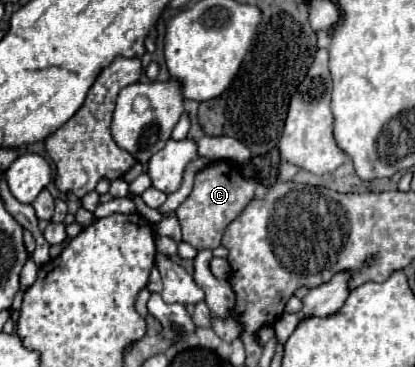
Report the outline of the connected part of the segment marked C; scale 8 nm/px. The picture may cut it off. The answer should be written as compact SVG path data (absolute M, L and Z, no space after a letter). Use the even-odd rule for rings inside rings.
M213 160L211 164L207 164L203 170L195 174L193 192L175 210L183 230L183 240L197 250L203 250L203 248L213 250L221 246L223 232L227 230L231 220L235 220L243 212L243 208L255 198L257 186L259 186L259 178L241 176L237 166L229 160Z

